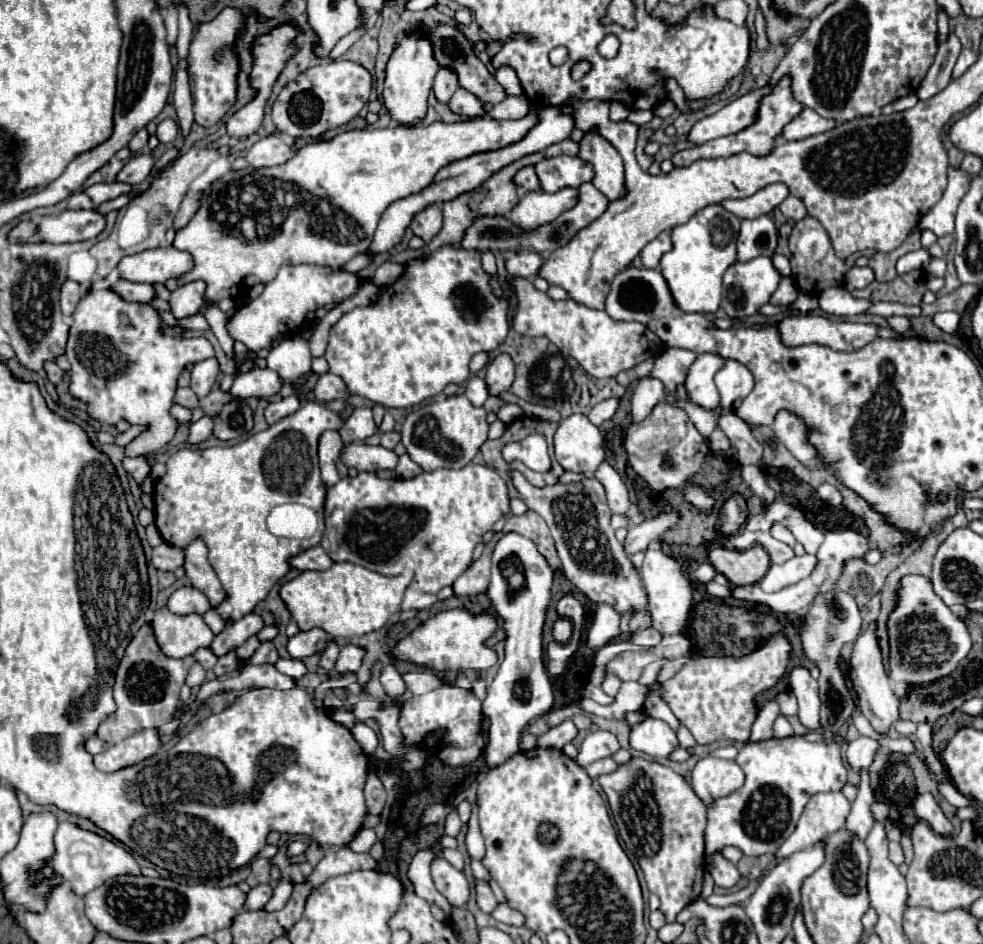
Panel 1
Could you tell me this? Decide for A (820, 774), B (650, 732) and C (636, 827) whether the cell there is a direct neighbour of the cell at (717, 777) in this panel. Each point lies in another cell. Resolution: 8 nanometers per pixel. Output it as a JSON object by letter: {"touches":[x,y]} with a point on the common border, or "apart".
{"A":{"touches":[737,789]},"B":"apart","C":{"touches":[696,794]}}

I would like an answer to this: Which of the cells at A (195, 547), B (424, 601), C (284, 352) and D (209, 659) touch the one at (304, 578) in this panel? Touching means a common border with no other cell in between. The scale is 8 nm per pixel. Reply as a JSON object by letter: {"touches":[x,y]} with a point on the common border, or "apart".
{"A":"apart","B":{"touches":[402,598]},"C":"apart","D":"apart"}

